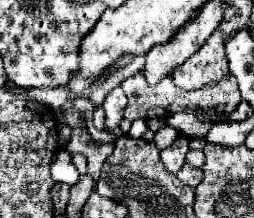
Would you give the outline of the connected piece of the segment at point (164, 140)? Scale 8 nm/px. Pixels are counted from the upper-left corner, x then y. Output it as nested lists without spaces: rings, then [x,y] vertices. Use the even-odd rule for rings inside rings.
[[[165,125],[163,126],[163,129],[159,129],[159,131],[155,133],[153,141],[155,141],[155,145],[157,145],[157,147],[164,149],[171,145],[178,136],[179,132],[176,129],[169,125]]]

